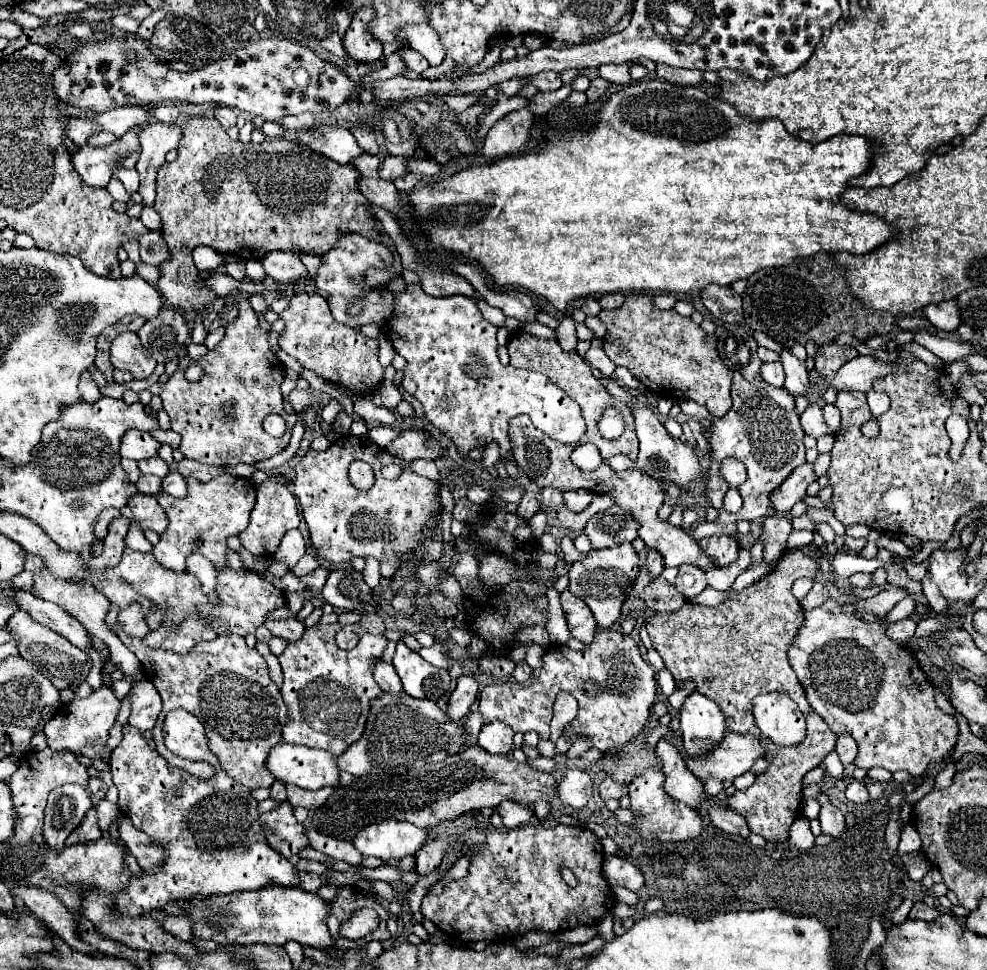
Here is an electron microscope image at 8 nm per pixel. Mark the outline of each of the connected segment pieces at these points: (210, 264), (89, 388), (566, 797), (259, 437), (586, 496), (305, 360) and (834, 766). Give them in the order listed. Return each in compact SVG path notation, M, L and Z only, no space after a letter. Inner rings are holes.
M196 247L194 249L194 265L200 269L200 271L218 271L226 265L226 259L216 253L214 249L208 249L208 247Z
M84 371L80 377L80 395L86 403L96 403L102 397L102 393L100 393L96 381L92 379L90 371Z
M568 769L562 775L562 781L558 785L558 795L560 795L562 803L570 805L572 809L582 809L592 795L590 773L582 771L582 769Z
M232 291L226 299L240 305L240 315L226 327L224 339L216 349L208 351L208 355L198 361L182 357L178 371L168 379L160 393L162 407L172 421L172 431L182 435L178 449L184 453L184 457L218 467L238 463L252 465L278 455L290 443L292 427L298 421L296 415L282 409L280 385L286 369L268 343L268 331L258 325L258 317L250 307L248 297L240 291ZM190 365L200 365L204 369L202 379L196 383L184 377L184 371ZM270 413L282 415L288 423L286 433L278 439L262 429L262 419Z
M578 489L578 491L566 491L564 493L564 503L570 511L584 511L592 501L592 493L590 491L584 491L584 489Z
M298 293L292 297L288 309L280 313L280 319L286 321L286 327L280 335L280 349L294 357L302 367L314 371L326 381L342 387L346 385L346 389L352 393L368 393L380 383L384 369L378 363L378 341L332 321L324 297Z
M830 751L830 753L826 755L824 765L826 765L826 771L828 771L832 777L840 777L840 775L842 775L842 771L844 771L844 767L842 767L842 763L840 763L840 759L838 759L836 751Z

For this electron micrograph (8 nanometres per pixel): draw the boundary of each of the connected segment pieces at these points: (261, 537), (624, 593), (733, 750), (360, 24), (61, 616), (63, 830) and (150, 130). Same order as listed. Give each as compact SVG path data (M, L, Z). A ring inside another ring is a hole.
M266 479L260 487L258 487L258 497L256 497L256 505L252 509L250 515L250 525L244 533L240 533L240 541L244 543L244 549L248 549L254 555L272 555L276 551L276 547L280 545L280 539L284 537L284 533L288 529L294 529L300 525L300 511L296 507L296 499L294 495L284 487L278 485L270 479Z
M622 543L602 551L590 551L588 557L576 561L568 571L570 591L576 593L576 597L584 599L584 603L592 609L596 625L600 629L608 629L618 621L622 601L628 597L630 585L634 583L636 575L638 575L638 553L632 549L632 543Z
M728 731L724 741L720 743L720 747L714 749L712 755L708 753L708 757L700 759L686 757L686 765L700 781L706 781L708 777L732 781L738 775L750 771L760 757L764 757L764 747L760 741L756 741L754 735Z
M372 9L356 11L352 23L344 35L344 49L348 57L356 59L358 63L374 63L382 59L382 45L368 33L368 21L372 19Z
M4 589L4 595L14 597L18 601L20 609L30 613L30 617L34 621L50 627L58 635L66 637L72 645L76 645L78 649L88 653L88 657L92 661L92 669L90 669L90 675L88 675L86 681L92 685L92 689L98 689L102 685L102 681L96 681L96 679L100 679L100 675L102 675L102 665L106 661L106 655L102 651L98 651L96 647L92 647L90 633L84 629L84 625L74 615L60 609L56 603L48 603L44 599L34 597L30 591Z
M64 785L50 793L43 826L44 841L50 845L50 849L62 851L66 847L66 837L78 827L90 807L90 795L80 785Z
M150 123L140 131L140 145L142 155L136 163L136 171L140 173L140 197L144 207L154 205L154 183L156 171L164 165L164 157L170 149L178 147L180 141L180 127L166 125L166 123Z

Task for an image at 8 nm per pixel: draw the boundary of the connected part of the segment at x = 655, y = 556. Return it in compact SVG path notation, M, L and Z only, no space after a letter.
M654 549L648 551L646 555L646 571L652 575L652 577L658 577L662 571L664 571L664 565L660 561L660 553L656 553Z

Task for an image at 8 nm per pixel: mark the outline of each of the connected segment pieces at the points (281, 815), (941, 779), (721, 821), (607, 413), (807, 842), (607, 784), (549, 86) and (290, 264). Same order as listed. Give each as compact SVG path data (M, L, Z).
M286 801L276 811L262 813L260 821L264 825L268 843L284 857L298 855L302 849L310 845L306 837L306 829L294 819L292 807Z
M948 763L948 767L946 769L942 769L940 773L938 773L938 777L936 777L936 783L934 783L934 789L946 789L946 787L950 787L952 785L952 777L954 777L954 765L952 763Z
M710 801L708 815L710 815L710 821L714 823L714 827L718 827L726 833L740 833L742 837L748 837L748 833L750 833L744 817L738 815L736 811L732 811L730 807L722 807L722 805L716 805L714 801Z
M606 407L602 417L600 417L600 423L598 423L598 431L604 439L618 439L622 433L624 433L624 419L620 415L618 409L614 407Z
M800 817L792 823L790 827L790 837L788 837L788 845L792 849L798 849L798 851L808 851L814 847L814 835L808 827L808 819L806 817Z
M606 775L606 779L600 783L600 797L602 797L602 799L610 799L610 797L620 799L620 797L624 797L626 793L628 793L628 787L616 783L612 775Z
M544 71L536 77L530 77L530 81L540 89L540 91L556 91L562 87L560 81L560 73L552 73L552 71Z
M276 251L268 257L264 257L262 265L264 265L268 277L274 279L280 285L296 283L300 279L310 279L302 261L296 255L290 255L290 253L284 253L284 251Z

